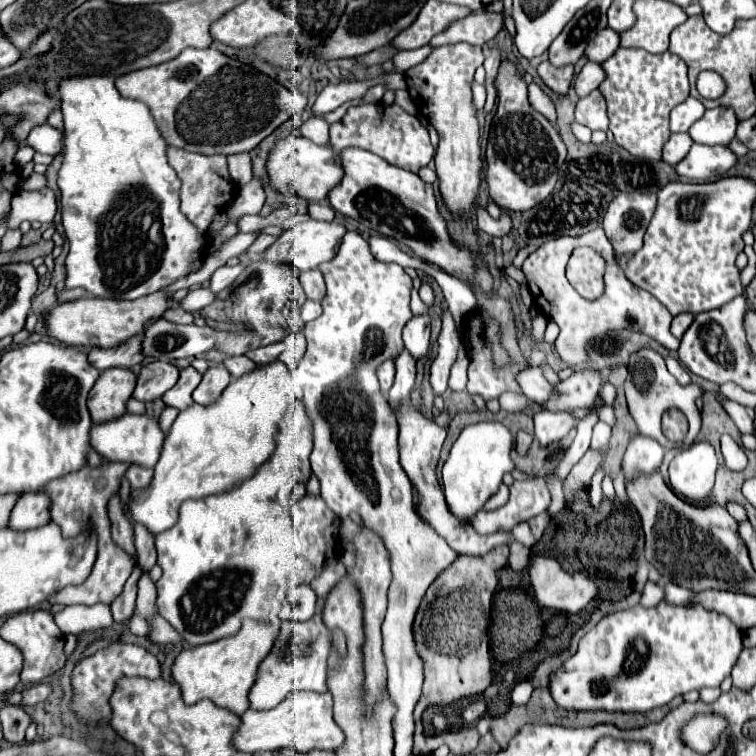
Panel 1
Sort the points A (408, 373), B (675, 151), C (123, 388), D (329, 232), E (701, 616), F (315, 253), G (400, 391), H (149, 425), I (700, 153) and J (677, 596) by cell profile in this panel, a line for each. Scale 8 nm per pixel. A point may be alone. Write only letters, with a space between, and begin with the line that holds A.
A G
B
C
D F
E
H
I
J

